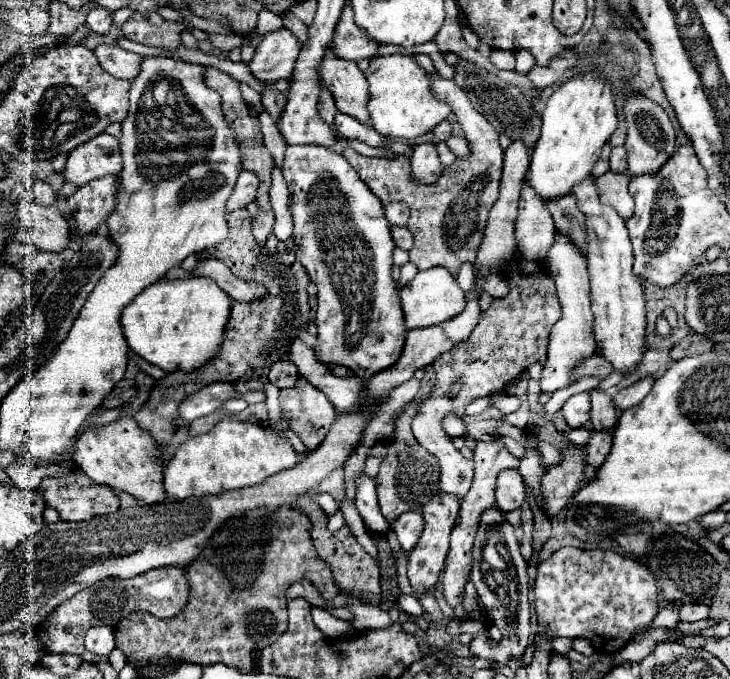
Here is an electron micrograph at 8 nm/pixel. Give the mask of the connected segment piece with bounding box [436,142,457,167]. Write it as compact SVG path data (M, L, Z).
M440 142L436 145L436 149L440 158L440 161L444 167L450 166L455 160L456 156L449 150L445 142Z

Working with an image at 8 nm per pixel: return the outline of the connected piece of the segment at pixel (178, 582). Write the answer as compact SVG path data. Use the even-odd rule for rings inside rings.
M163 566L153 568L141 576L135 576L131 580L121 578L105 578L103 582L97 582L81 594L75 594L71 600L63 602L53 610L33 632L41 640L47 652L53 654L83 654L83 636L85 630L91 626L115 626L121 618L125 618L131 612L151 612L157 618L171 618L185 606L189 594L189 584L185 578L185 568L181 566Z

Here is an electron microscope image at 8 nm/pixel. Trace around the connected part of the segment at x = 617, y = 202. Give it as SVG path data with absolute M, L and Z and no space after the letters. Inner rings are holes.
M605 172L595 180L595 188L599 192L599 202L613 206L621 218L629 218L633 214L633 200L627 192L627 178L617 176L613 172Z

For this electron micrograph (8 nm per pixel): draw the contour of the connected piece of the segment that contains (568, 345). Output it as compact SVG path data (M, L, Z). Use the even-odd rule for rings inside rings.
M557 238L557 244L553 244L553 250L549 250L547 270L557 284L557 298L563 310L561 320L551 328L547 360L539 380L541 390L545 394L553 394L575 382L573 378L575 370L595 352L595 336L593 336L593 312L589 306L589 274L585 256L577 254L577 250L569 246L569 238Z

